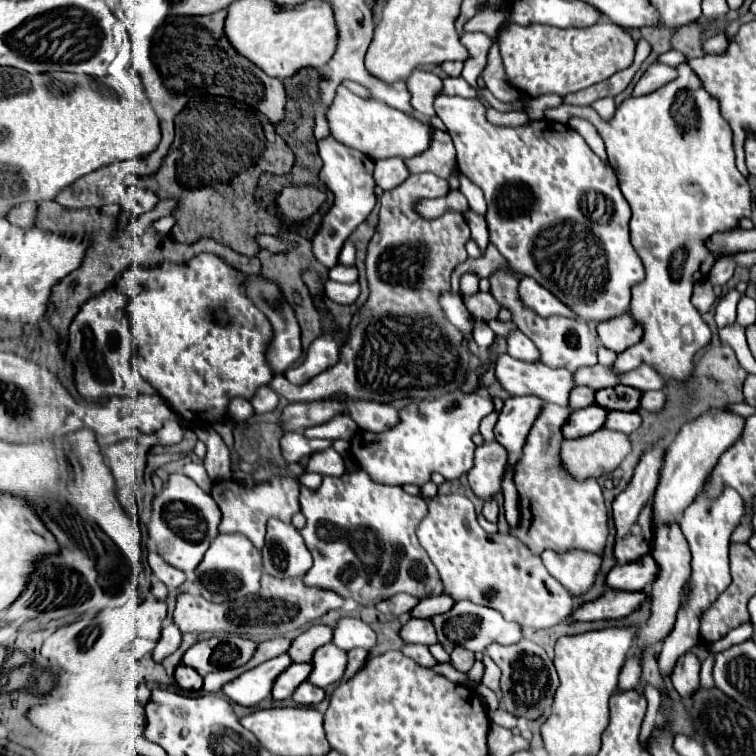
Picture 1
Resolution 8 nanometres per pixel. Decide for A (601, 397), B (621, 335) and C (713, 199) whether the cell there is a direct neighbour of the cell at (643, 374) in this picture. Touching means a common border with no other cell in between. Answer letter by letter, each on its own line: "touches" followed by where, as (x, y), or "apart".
A: touches (629, 386)
B: apart
C: touches (648, 366)

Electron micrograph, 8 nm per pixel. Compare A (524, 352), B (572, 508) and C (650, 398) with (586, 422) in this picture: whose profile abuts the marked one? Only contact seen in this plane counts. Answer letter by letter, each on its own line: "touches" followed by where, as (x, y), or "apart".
A: apart
B: touches (562, 425)
C: apart

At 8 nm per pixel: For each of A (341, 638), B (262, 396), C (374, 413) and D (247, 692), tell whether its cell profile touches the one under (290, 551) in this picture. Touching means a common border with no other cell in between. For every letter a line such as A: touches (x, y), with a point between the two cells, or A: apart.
A: apart
B: apart
C: apart
D: apart

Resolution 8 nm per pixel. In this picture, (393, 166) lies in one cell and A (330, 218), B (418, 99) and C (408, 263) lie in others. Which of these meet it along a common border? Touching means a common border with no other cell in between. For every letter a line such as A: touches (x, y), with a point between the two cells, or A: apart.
A: touches (372, 174)
B: apart
C: touches (398, 184)

